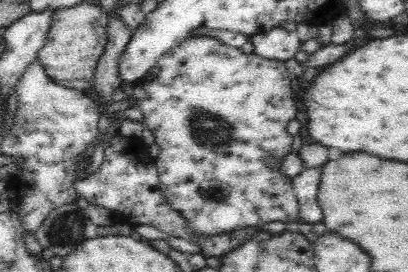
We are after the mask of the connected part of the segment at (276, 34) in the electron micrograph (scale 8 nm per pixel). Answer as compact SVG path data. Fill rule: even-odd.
M279 27L249 35L248 39L254 46L254 55L282 62L293 59L303 46L303 42L297 38L295 32L289 32Z

